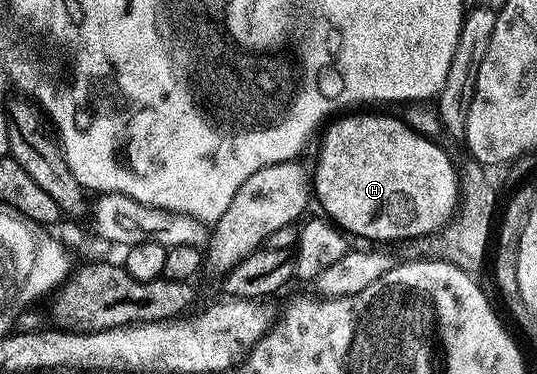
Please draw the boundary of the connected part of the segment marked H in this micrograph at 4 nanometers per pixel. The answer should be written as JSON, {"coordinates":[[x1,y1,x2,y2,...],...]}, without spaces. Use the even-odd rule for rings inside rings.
{"coordinates":[[365,112,346,113,341,116,346,118,338,117,324,127,321,159,317,162,317,171,314,169,311,174,311,190,316,205,318,202,325,209,324,217,346,235,366,238,369,244,429,238,443,231,453,222,461,196,455,162,453,164,443,147,436,146,432,137,414,131,404,117,361,113]]}

